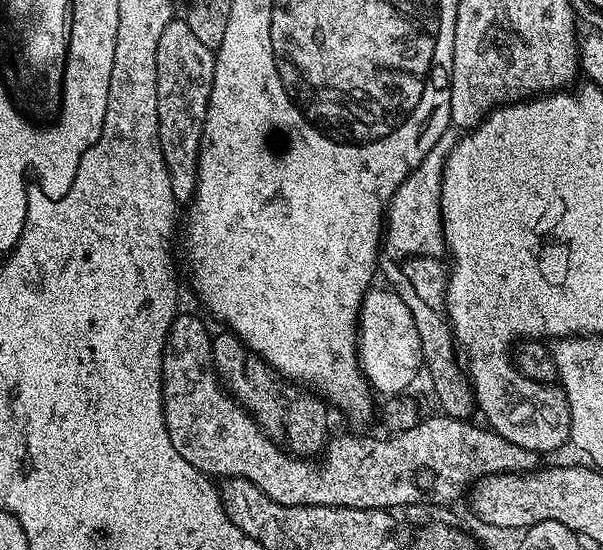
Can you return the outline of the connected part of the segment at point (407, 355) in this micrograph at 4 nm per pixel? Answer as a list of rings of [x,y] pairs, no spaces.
[[[371,288],[365,293],[361,301],[361,310],[358,316],[358,360],[361,369],[370,387],[383,396],[400,395],[406,393],[415,380],[420,377],[413,366],[417,366],[415,350],[411,346],[399,346],[399,334],[395,332],[415,332],[420,327],[409,308],[405,306],[398,293],[389,288]]]

